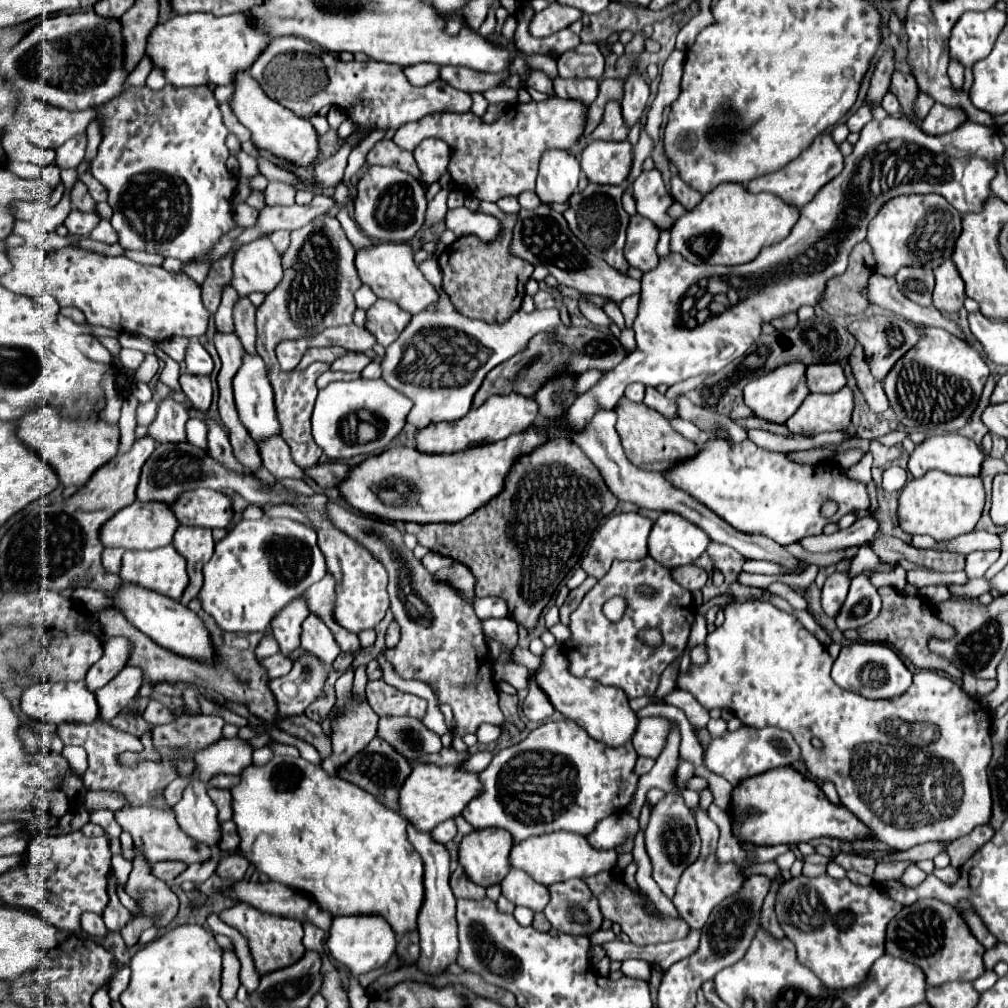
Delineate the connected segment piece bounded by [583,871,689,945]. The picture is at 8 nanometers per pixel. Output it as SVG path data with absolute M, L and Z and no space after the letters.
M605 871L605 875L595 875L593 879L583 879L593 895L599 899L599 907L605 919L619 923L621 931L635 943L635 945L649 945L649 943L667 943L675 939L683 939L689 933L689 925L681 919L663 917L663 921L651 917L643 907L643 897L637 893L631 893L631 889L623 883L621 875L617 871Z

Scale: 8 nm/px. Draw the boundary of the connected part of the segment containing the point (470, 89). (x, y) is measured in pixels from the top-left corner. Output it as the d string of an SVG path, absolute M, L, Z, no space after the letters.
M441 67L441 79L465 93L483 93L497 87L505 77L509 75L481 75L479 71L469 71L467 67Z

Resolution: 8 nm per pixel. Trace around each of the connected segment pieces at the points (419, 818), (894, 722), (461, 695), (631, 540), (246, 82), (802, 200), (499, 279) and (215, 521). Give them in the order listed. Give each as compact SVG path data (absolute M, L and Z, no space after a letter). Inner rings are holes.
M415 765L409 779L401 787L399 805L401 813L415 823L419 831L431 831L445 819L461 815L461 811L469 805L471 799L479 797L483 793L483 783L479 779L479 773L463 771L457 767L437 767L437 765Z
M733 603L733 605L727 605L723 611L725 611L725 621L723 621L723 625L717 627L713 633L707 635L707 655L709 655L707 665L703 665L703 667L691 665L689 673L685 673L685 675L679 673L679 679L677 679L677 687L679 687L679 689L685 689L685 691L693 693L693 697L695 697L705 709L715 709L715 707L719 707L719 709L729 709L729 711L733 711L733 715L735 715L737 719L741 719L741 723L745 723L745 725L749 725L749 727L769 727L769 725L773 725L773 727L783 727L783 729L791 731L793 737L797 739L799 747L801 747L801 759L805 761L805 765L807 765L807 769L811 771L811 775L817 777L819 781L833 781L835 787L837 787L837 793L839 793L841 803L843 803L849 811L853 811L853 815L857 815L857 819L865 821L865 825L875 833L875 839L877 839L877 841L883 841L883 843L887 843L887 845L891 845L891 847L895 847L895 849L899 849L899 851L901 851L901 849L915 847L915 845L921 845L921 843L929 843L929 841L953 841L953 839L959 839L959 837L971 833L977 825L989 823L989 819L991 819L991 791L989 791L989 781L987 781L987 765L989 765L989 761L991 761L991 715L989 715L989 711L987 711L985 707L981 707L981 703L979 703L977 699L973 699L971 695L967 695L953 679L949 679L949 677L945 677L945 675L939 675L937 671L919 671L919 673L915 675L915 679L913 679L913 685L911 685L901 697L893 697L893 699L865 699L865 697L861 697L859 693L851 693L851 691L845 691L845 689L841 689L841 687L835 685L835 681L833 681L831 675L829 675L829 673L831 673L833 659L831 659L831 655L827 653L827 647L821 645L821 643L815 639L815 635L811 635L811 633L809 633L793 615L789 615L789 613L781 611L781 609L777 609L777 607L771 605L771 603ZM813 737L821 739L821 743L823 743L821 749L815 749L815 747L811 745L811 739L813 739ZM903 745L907 745L907 747L917 747L919 751L925 753L925 763L923 763L923 765L927 765L927 767L925 767L925 769L927 769L925 773L937 773L937 775L945 775L945 773L947 773L947 781L949 781L949 783L947 783L945 789L939 789L939 787L935 787L935 785L929 785L929 789L927 789L927 791L929 791L929 799L927 799L927 805L929 805L929 823L925 823L925 825L917 825L917 817L915 817L915 825L913 825L913 827L895 827L895 825L891 823L891 819L887 819L887 809L893 809L893 791L885 791L883 773L889 773L889 769L887 769L889 765L885 765L885 767L879 765L879 751L881 751L881 753L887 753L887 755L893 755L893 757L889 757L889 763L891 763L891 759L893 759L895 765L899 767L899 765L903 763L903 755L897 757L897 759L895 759L895 755L897 755L897 751L901 753Z
M327 501L325 509L331 523L361 543L389 573L391 611L401 627L401 641L387 649L385 655L397 673L405 679L429 683L439 703L453 707L457 735L475 733L481 723L503 725L505 719L497 705L497 689L491 681L493 659L489 659L489 647L481 635L481 621L473 613L473 607L449 583L433 581L423 563L405 547L403 533L395 525L333 501Z
M619 513L606 518L593 535L585 556L581 558L581 568L589 576L601 579L611 567L613 561L637 561L647 555L647 537L653 527L649 517L639 513ZM597 559L601 562L595 562Z
M245 71L237 75L235 79L235 95L231 99L231 107L237 115L237 119L251 131L251 139L259 149L265 149L273 153L275 157L289 161L295 167L309 167L313 161L319 159L319 143L317 143L317 131L313 125L297 115L293 111L281 107L277 101L269 99L257 81Z
M821 133L817 135L817 139L797 157L793 159L789 165L785 165L783 169L775 171L775 173L769 173L769 175L761 175L753 181L747 183L747 189L753 191L753 193L761 193L761 191L771 191L779 197L783 197L787 203L795 205L795 207L803 207L807 205L815 193L827 185L831 179L835 179L843 169L843 155L839 151L839 145L833 143L831 135L829 133Z
M481 201L479 211L497 215L497 219L501 219L501 235L497 237L497 243L481 243L475 235L459 237L439 255L437 263L443 271L443 289L453 299L457 311L471 319L497 323L501 319L507 319L521 307L523 289L533 273L533 265L525 259L511 255L509 251L513 227L517 223L517 213L507 215L495 203L489 201Z
M213 489L187 491L171 509L185 525L199 525L211 529L229 527L235 517L231 497Z

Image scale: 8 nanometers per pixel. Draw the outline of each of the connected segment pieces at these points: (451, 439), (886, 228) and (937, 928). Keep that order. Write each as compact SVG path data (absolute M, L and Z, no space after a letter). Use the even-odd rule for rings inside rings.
M517 393L509 395L493 395L479 409L471 409L465 417L457 421L441 421L433 423L421 431L417 431L417 449L425 453L455 453L469 447L495 443L507 439L509 435L525 431L539 415L537 401L533 397L523 397Z
M901 195L887 201L869 225L867 241L877 259L877 273L893 277L901 267L937 267L951 257L961 233L961 213L941 195Z
M921 899L909 907L903 907L903 911L897 913L887 927L885 945L889 955L917 963L925 971L929 985L943 985L949 981L975 981L985 973L985 947L975 939L955 907L939 899Z

